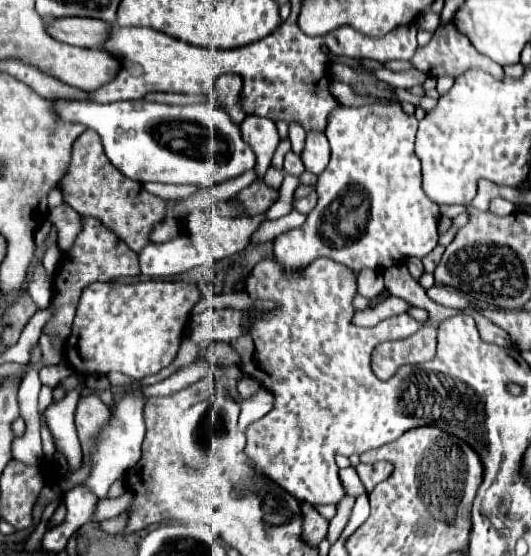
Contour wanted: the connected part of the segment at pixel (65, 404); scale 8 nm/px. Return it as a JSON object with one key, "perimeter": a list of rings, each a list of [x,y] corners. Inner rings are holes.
{"perimeter":[[[86,385],[76,387],[74,391],[68,391],[68,395],[66,395],[60,403],[52,403],[50,409],[46,411],[46,421],[48,421],[48,427],[50,427],[52,435],[54,435],[54,443],[56,443],[58,451],[62,451],[62,453],[66,455],[66,459],[68,459],[68,463],[70,463],[70,471],[76,471],[76,469],[80,467],[80,461],[82,461],[82,447],[80,447],[80,441],[78,441],[78,435],[76,435],[76,429],[74,429],[74,409],[76,409],[76,403],[78,403],[78,399],[80,399],[84,387],[86,387]]]}

